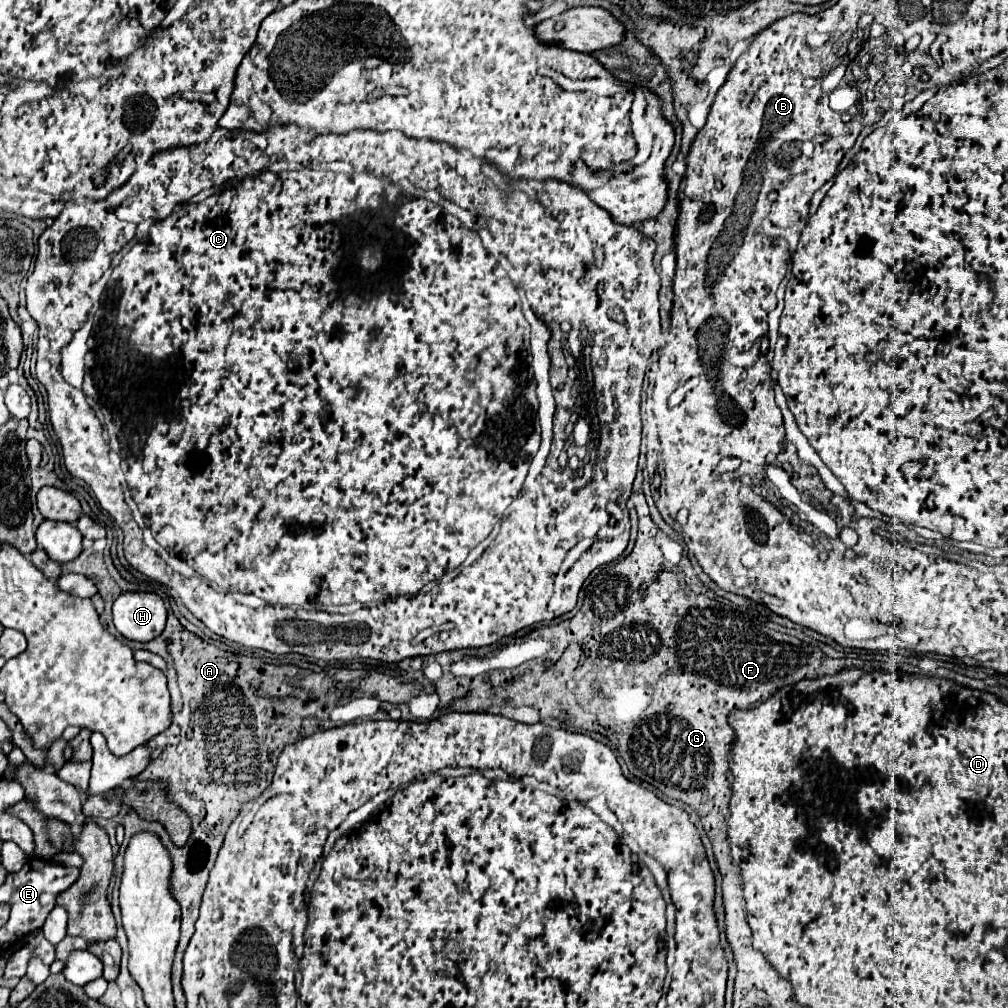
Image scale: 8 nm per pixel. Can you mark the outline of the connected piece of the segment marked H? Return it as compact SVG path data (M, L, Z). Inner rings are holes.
M123 592L113 604L113 624L129 640L157 638L167 620L163 600L153 592Z

